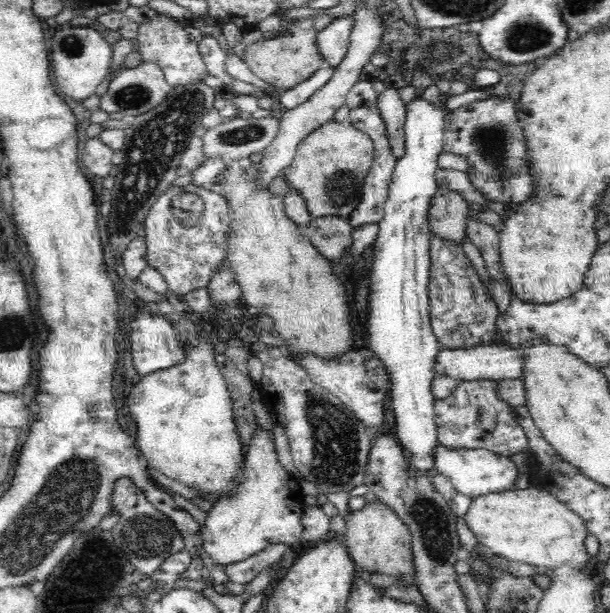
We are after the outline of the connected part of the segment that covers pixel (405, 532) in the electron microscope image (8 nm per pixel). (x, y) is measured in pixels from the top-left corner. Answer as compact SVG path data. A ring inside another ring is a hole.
M379 500L374 501L373 503L366 502L363 509L356 512L350 512L348 515L343 517L346 523L346 532L345 540L346 540L346 547L348 547L349 554L351 555L351 559L356 561L356 566L360 565L364 571L368 571L368 573L384 573L384 575L404 575L404 583L400 583L400 585L406 585L406 583L412 583L414 581L414 567L412 567L412 540L411 540L411 533L409 527L403 522L396 512L392 511L390 507L386 506L384 503L381 503Z

